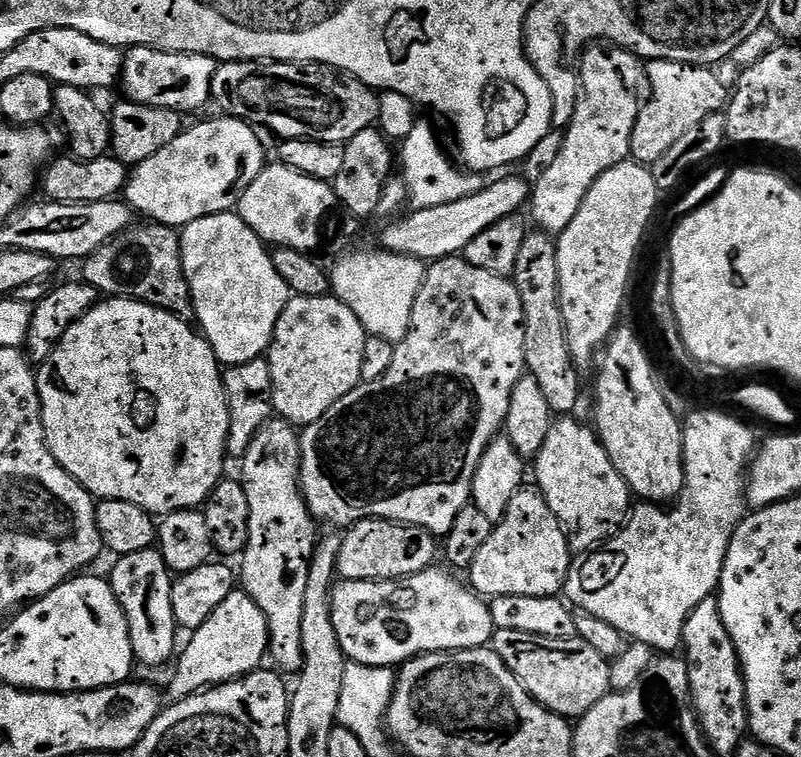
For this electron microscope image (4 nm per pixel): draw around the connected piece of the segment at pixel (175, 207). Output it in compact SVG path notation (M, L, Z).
M227 114L217 117L217 120L204 120L194 125L189 132L188 129L181 131L170 146L162 146L158 154L131 169L122 196L133 213L140 215L141 212L144 218L158 224L183 226L207 215L231 212L239 205L246 186L250 186L250 182L254 182L254 178L258 178L266 166L264 144L260 141L261 133L247 120L237 120Z

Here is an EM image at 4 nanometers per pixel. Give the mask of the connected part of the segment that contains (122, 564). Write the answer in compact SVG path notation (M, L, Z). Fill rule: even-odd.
M155 547L147 548L134 554L126 554L115 561L117 564L112 568L110 583L122 610L126 614L126 622L130 630L130 646L133 657L140 664L146 666L162 666L169 663L177 655L176 632L178 625L174 618L174 602L172 601L173 573L169 572L168 564L164 560L163 554Z

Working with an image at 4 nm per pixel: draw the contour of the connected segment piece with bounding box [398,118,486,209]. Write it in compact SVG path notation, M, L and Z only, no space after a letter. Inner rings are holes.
M424 118L417 119L414 130L402 142L398 152L398 164L402 169L402 175L408 187L408 204L413 209L433 208L434 206L446 206L474 196L483 191L486 183L485 177L480 174L469 174L463 167L454 163L453 157L444 153L432 124Z

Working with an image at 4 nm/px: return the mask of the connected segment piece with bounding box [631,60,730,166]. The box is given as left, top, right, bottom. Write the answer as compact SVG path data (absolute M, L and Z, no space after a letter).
M650 60L646 64L646 84L652 87L652 97L643 101L638 122L634 122L634 134L632 135L632 155L631 159L635 163L651 166L656 163L686 130L691 130L693 126L698 126L702 118L710 118L717 115L727 105L730 99L729 89L724 89L724 84L715 76L713 69L708 66L693 66L674 62L673 60Z

